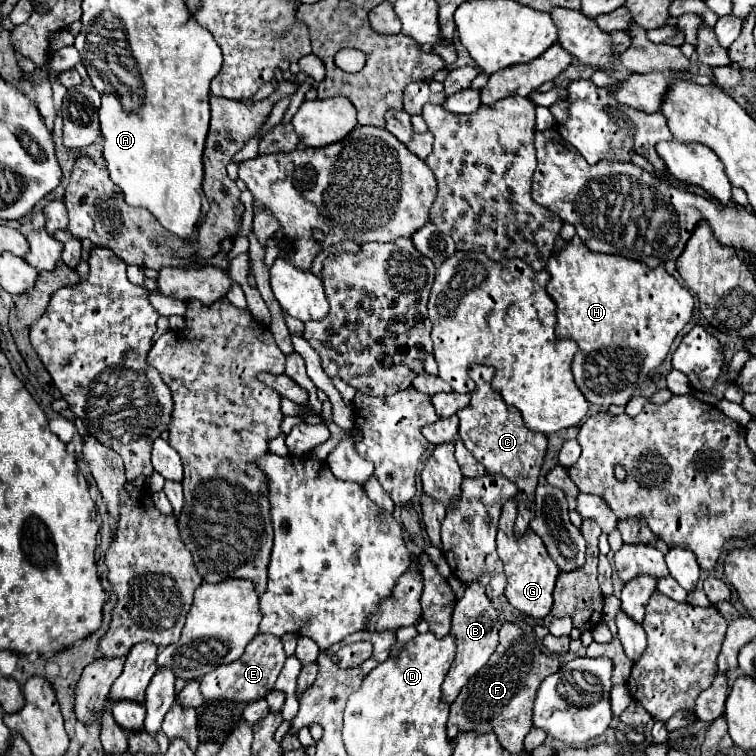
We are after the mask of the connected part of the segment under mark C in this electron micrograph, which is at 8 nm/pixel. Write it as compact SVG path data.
M473 365L469 369L469 377L477 383L477 391L471 393L469 407L459 411L459 437L465 443L465 447L485 465L487 473L503 475L519 487L519 495L515 499L519 505L515 531L517 535L521 535L529 529L529 521L533 517L531 507L539 479L539 467L547 451L547 437L543 433L533 433L525 427L521 413L515 407L509 407L501 399L499 391L491 387L493 375L495 375L493 367Z

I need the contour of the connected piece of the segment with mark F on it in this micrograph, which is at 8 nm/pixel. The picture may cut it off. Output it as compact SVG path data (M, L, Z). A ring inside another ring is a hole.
M505 623L499 629L499 637L499 645L487 665L467 681L467 687L461 689L459 697L451 705L447 729L451 743L459 733L467 731L477 735L495 733L503 749L507 749L511 755L519 755L523 751L523 739L533 727L531 709L535 691L543 677L555 673L561 663L555 659L555 655L543 651L541 641L535 635L525 633L513 623Z

